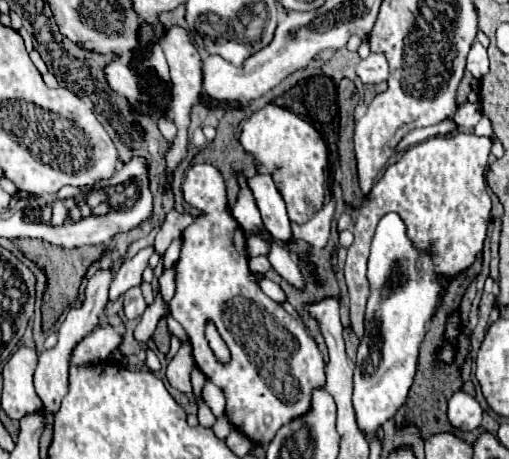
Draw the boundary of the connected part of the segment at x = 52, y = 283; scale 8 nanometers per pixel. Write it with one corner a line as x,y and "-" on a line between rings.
19,240
19,252
27,256
31,262
35,262
39,268
43,268
47,276
47,290
43,294
43,306
41,306
41,316
43,316
43,330
51,330
53,324
59,320
59,316
71,308
79,296
79,286
81,280
85,278
87,270
91,264
95,264
103,254
103,246
81,246
81,248
59,248
43,240

